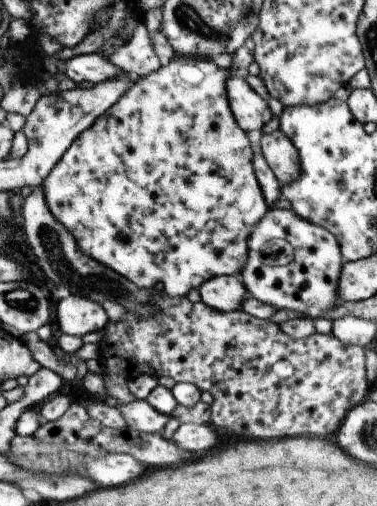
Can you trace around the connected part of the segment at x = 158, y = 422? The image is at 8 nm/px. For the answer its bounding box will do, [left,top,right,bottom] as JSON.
[119,399,174,434]

